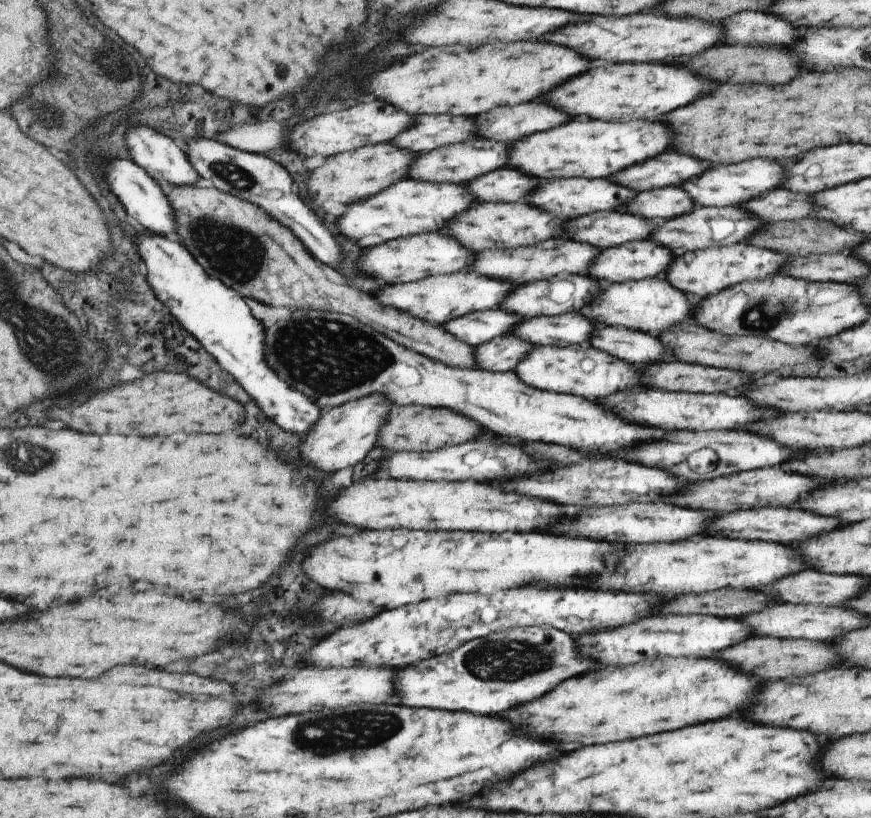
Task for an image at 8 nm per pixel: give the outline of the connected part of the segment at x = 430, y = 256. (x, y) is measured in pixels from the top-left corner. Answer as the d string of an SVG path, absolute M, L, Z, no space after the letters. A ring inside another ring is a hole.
M430 231L429 233L415 234L400 237L384 244L363 250L359 258L359 268L365 276L373 276L383 280L388 285L409 283L422 280L424 277L434 275L447 275L467 271L476 260L476 254L466 249L461 243L446 233ZM369 270L369 272L367 272Z

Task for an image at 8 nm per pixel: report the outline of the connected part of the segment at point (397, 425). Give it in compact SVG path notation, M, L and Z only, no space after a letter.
M420 405L393 406L385 426L377 436L377 444L383 450L413 450L413 452L429 452L442 447L463 444L482 434L485 428L464 415L442 407Z

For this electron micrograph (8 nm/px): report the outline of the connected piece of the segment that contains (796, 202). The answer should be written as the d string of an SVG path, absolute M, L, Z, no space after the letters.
M781 187L742 203L741 208L765 223L799 221L810 216L813 210L809 195Z

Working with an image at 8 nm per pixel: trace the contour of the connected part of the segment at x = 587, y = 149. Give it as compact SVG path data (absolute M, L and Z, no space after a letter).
M573 118L571 122L557 126L547 132L531 134L523 140L517 140L511 144L508 154L508 166L515 167L527 175L537 176L537 178L574 178L582 177L585 179L605 179L611 177L617 170L627 168L635 164L659 157L659 154L667 152L671 148L671 130L665 124L659 122L601 122L601 120L591 120L591 118Z

